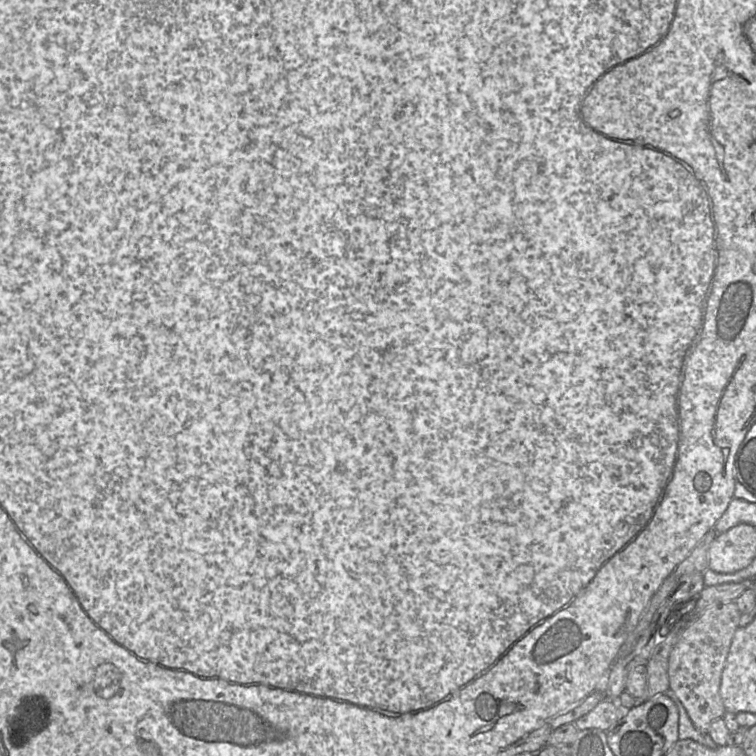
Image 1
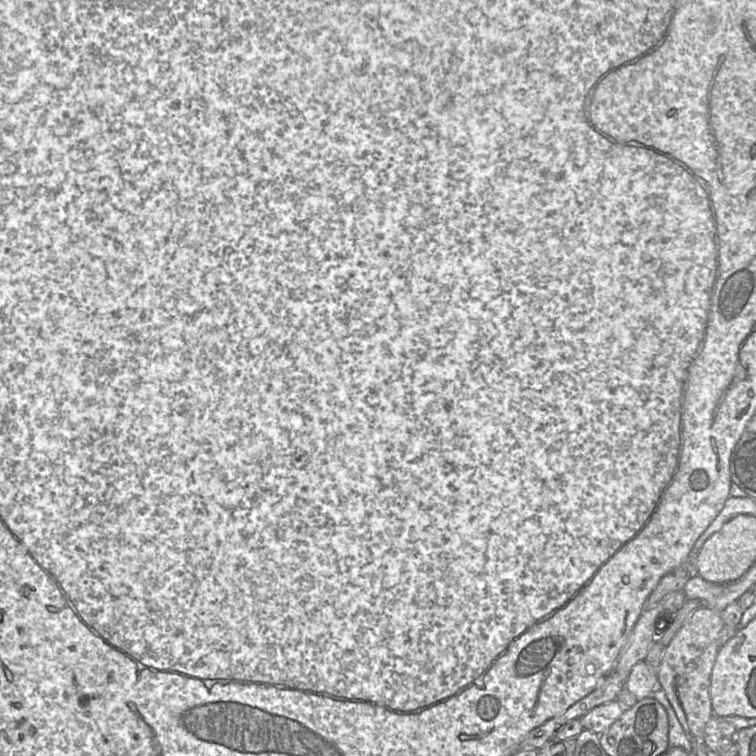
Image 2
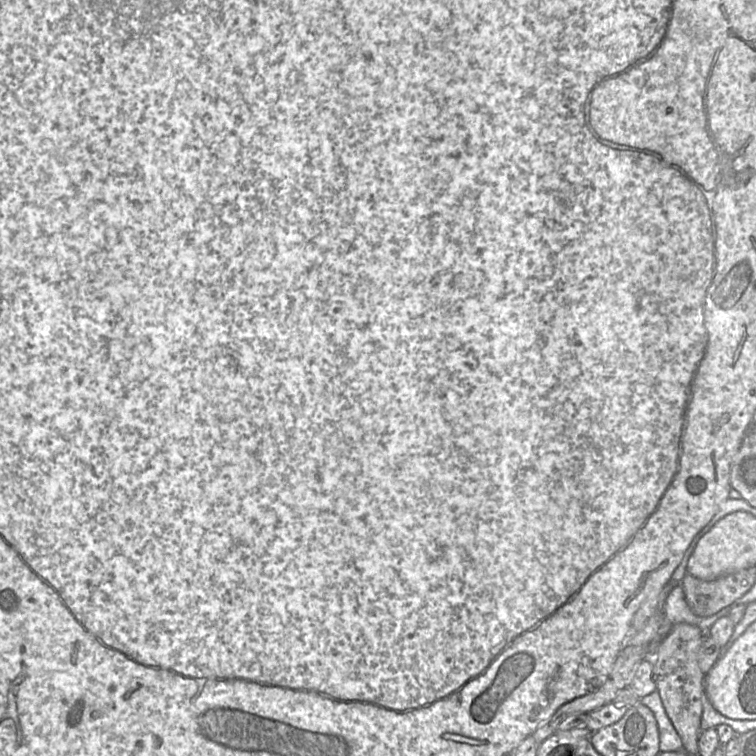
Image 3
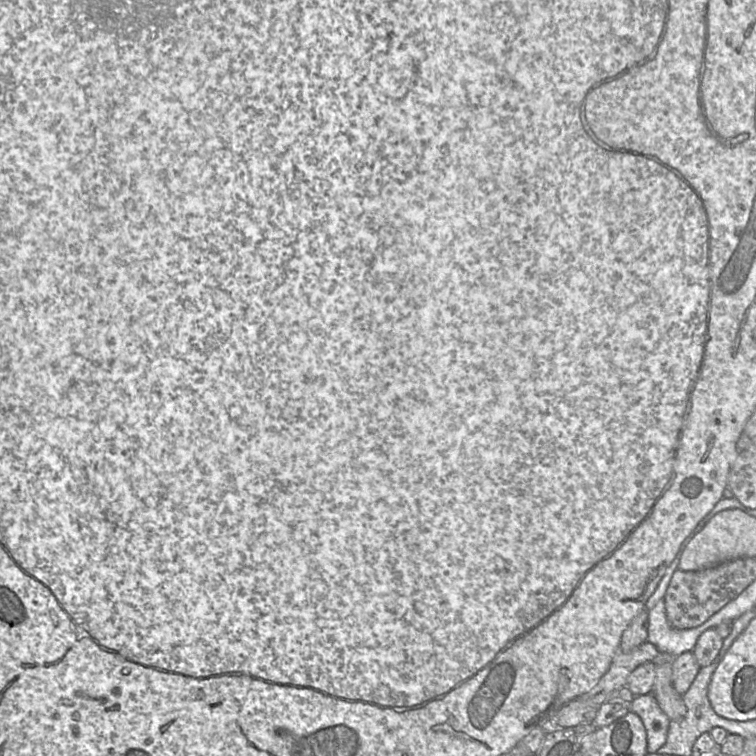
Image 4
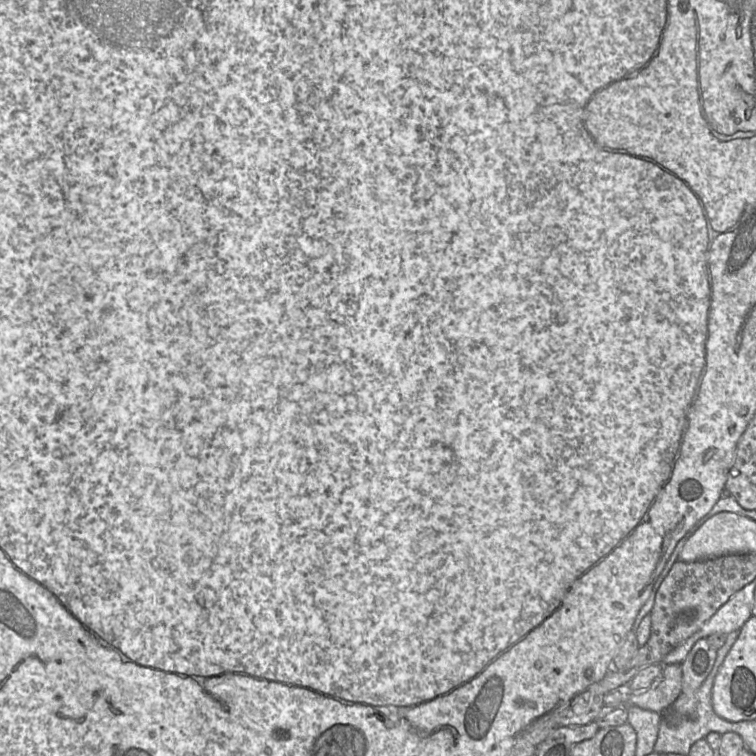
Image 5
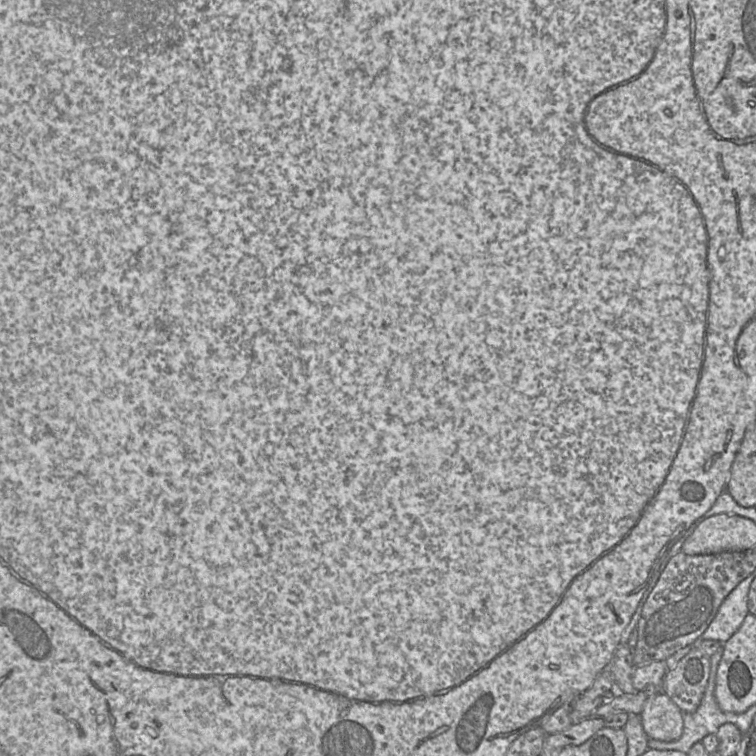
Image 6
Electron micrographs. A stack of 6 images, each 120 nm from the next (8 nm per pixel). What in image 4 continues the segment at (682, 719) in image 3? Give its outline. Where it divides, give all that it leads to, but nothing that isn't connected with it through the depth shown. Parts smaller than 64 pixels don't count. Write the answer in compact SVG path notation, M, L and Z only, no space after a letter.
M658 654L651 662L656 666L656 676L652 694L658 705L670 720L680 720L686 713L687 708L680 695L673 686L672 664L675 657L669 654Z

